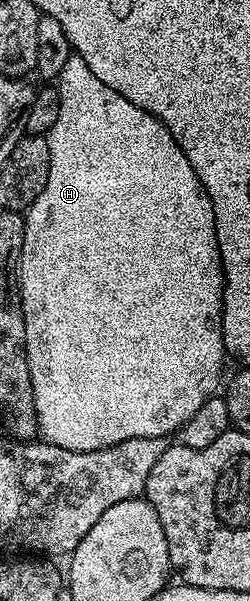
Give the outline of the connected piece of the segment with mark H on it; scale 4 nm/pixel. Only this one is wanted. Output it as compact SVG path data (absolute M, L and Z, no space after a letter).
M73 54L67 61L63 73L55 80L55 86L61 100L59 101L59 118L55 120L55 125L49 130L47 136L47 146L49 148L47 185L43 189L43 193L39 193L39 197L29 207L29 210L24 212L23 257L21 258L19 272L21 308L23 309L23 321L27 329L27 369L31 373L33 400L37 410L37 429L40 438L44 442L54 443L63 449L71 449L72 451L94 451L95 449L110 447L119 441L131 441L135 437L165 439L169 437L172 431L173 434L180 432L181 426L189 420L191 413L195 413L195 409L199 409L199 405L203 405L203 401L207 401L216 392L213 390L216 389L217 382L221 379L221 366L224 365L225 359L227 360L227 352L223 345L223 329L221 328L221 302L225 291L225 277L221 270L221 254L217 248L217 230L215 229L213 206L210 200L203 201L203 197L197 195L199 193L197 186L199 186L200 182L197 178L191 179L191 177L197 177L195 169L191 169L191 161L187 161L183 149L179 149L175 137L171 137L169 130L150 111L139 109L139 105L131 105L131 101L127 101L127 97L123 97L119 93L115 93L115 89L103 85L103 81L99 81L99 77L95 77L95 73L91 73L91 69L87 69L87 61L83 61L76 54Z

